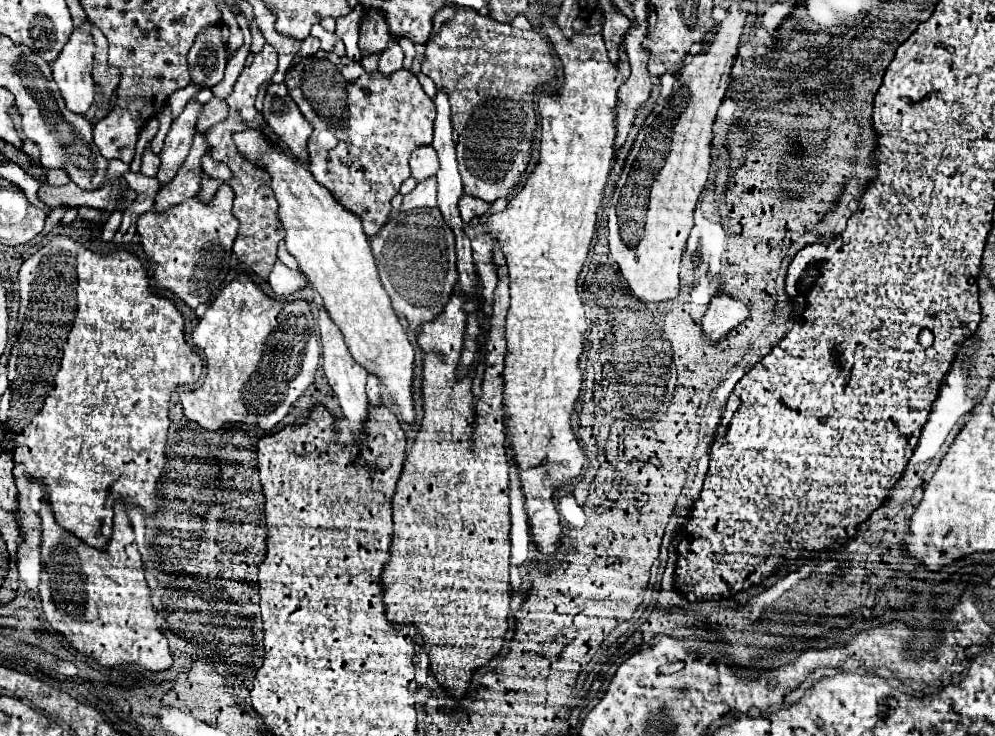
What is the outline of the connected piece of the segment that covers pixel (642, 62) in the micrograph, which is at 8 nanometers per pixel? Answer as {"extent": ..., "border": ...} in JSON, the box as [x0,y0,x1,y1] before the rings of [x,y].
{"extent":[615,1,651,157],"border":[[[637,1],[633,5],[633,11],[635,11],[635,21],[625,37],[625,53],[627,53],[627,59],[629,59],[629,65],[631,65],[631,75],[629,79],[625,81],[625,85],[619,89],[619,109],[617,109],[617,137],[615,137],[615,157],[619,155],[619,149],[623,147],[623,143],[627,141],[629,137],[629,131],[631,131],[631,125],[633,125],[633,119],[639,111],[639,107],[649,99],[651,95],[651,75],[647,71],[647,51],[641,47],[643,39],[645,39],[645,33],[647,33],[647,1]]]}

